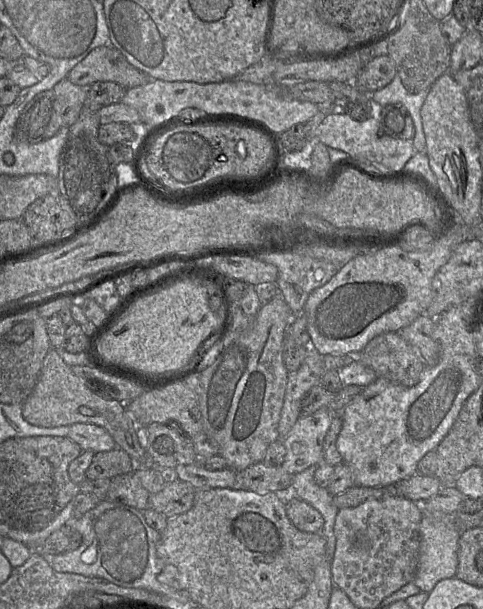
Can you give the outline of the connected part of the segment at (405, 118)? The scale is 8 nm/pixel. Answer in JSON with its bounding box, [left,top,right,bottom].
[378,103,414,140]

